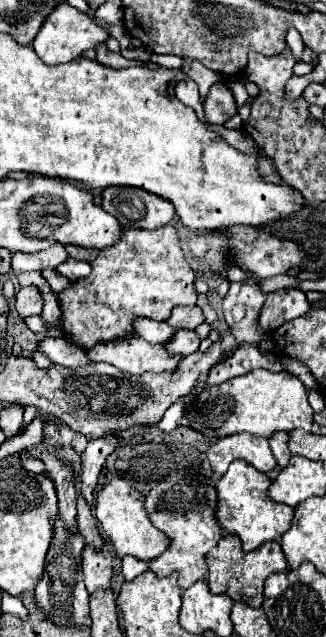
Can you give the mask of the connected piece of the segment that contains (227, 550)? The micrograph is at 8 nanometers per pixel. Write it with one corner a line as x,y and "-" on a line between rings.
224,535
220,543
206,555
208,559
208,585
212,593
224,593
232,597
234,601
244,601
250,607
260,607
264,597
264,581
268,575
284,571
288,567
288,561
284,559
284,553
280,551
280,545
276,541
268,541
260,545
258,549
244,553
242,543
238,535

